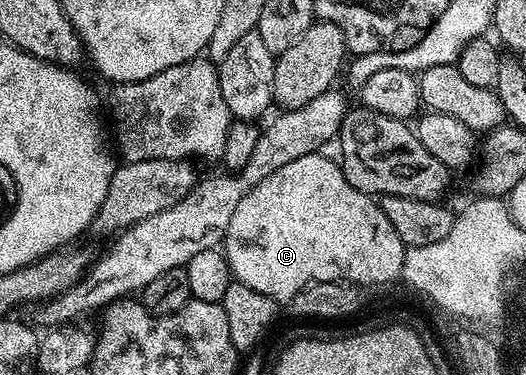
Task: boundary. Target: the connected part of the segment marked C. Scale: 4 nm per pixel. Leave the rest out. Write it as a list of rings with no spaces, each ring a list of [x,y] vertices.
[[[325,154],[295,158],[295,162],[279,166],[275,174],[263,178],[263,182],[259,182],[241,199],[239,206],[235,206],[235,214],[231,214],[223,241],[233,280],[278,302],[293,299],[312,281],[348,281],[368,286],[400,281],[405,250],[405,243],[399,234],[395,234],[395,226],[387,222],[387,214],[383,214],[380,203],[366,192],[355,190],[355,186],[347,182],[340,163],[336,159],[328,160]]]

